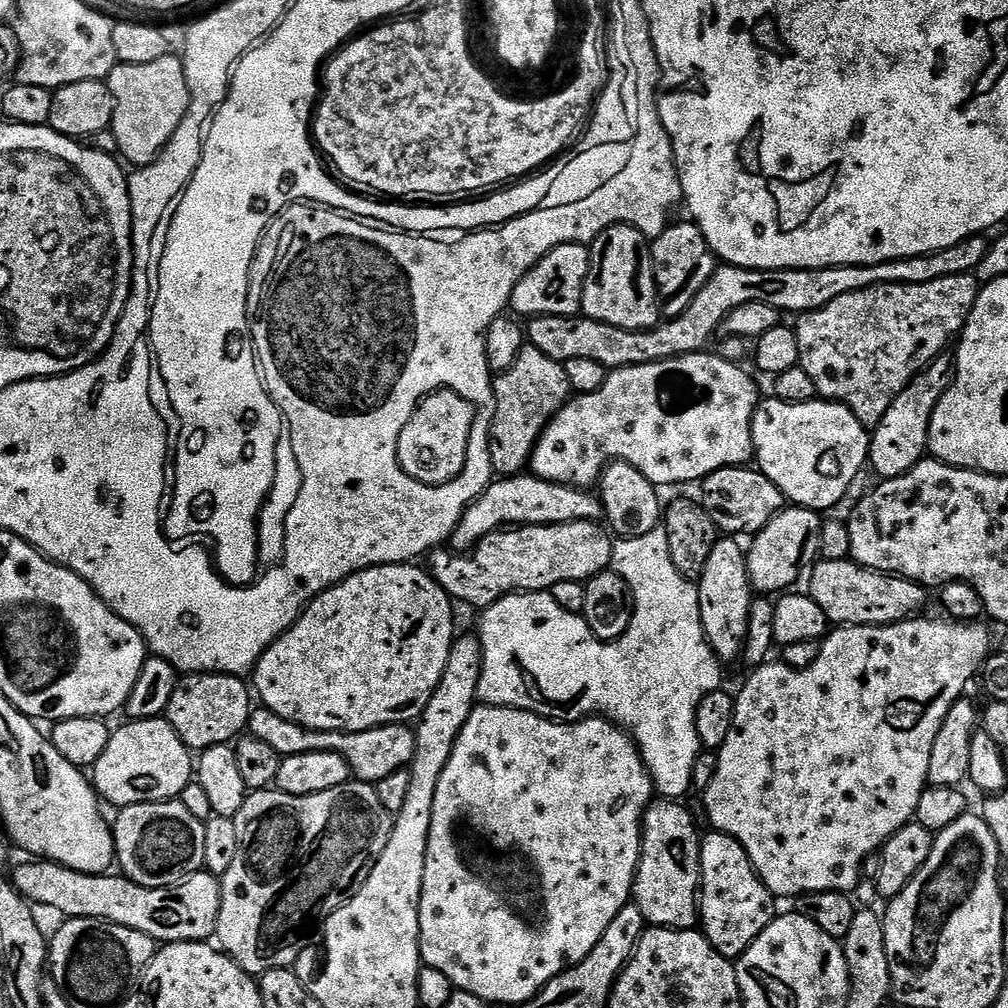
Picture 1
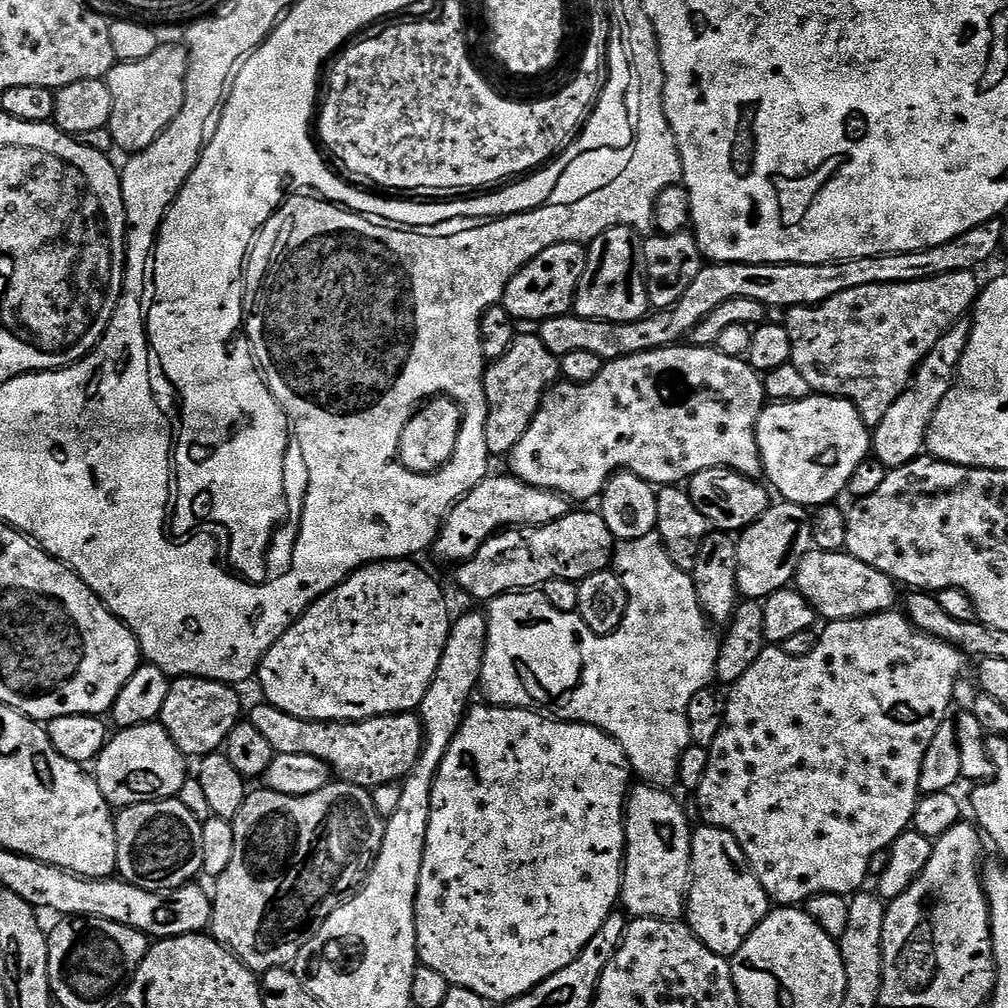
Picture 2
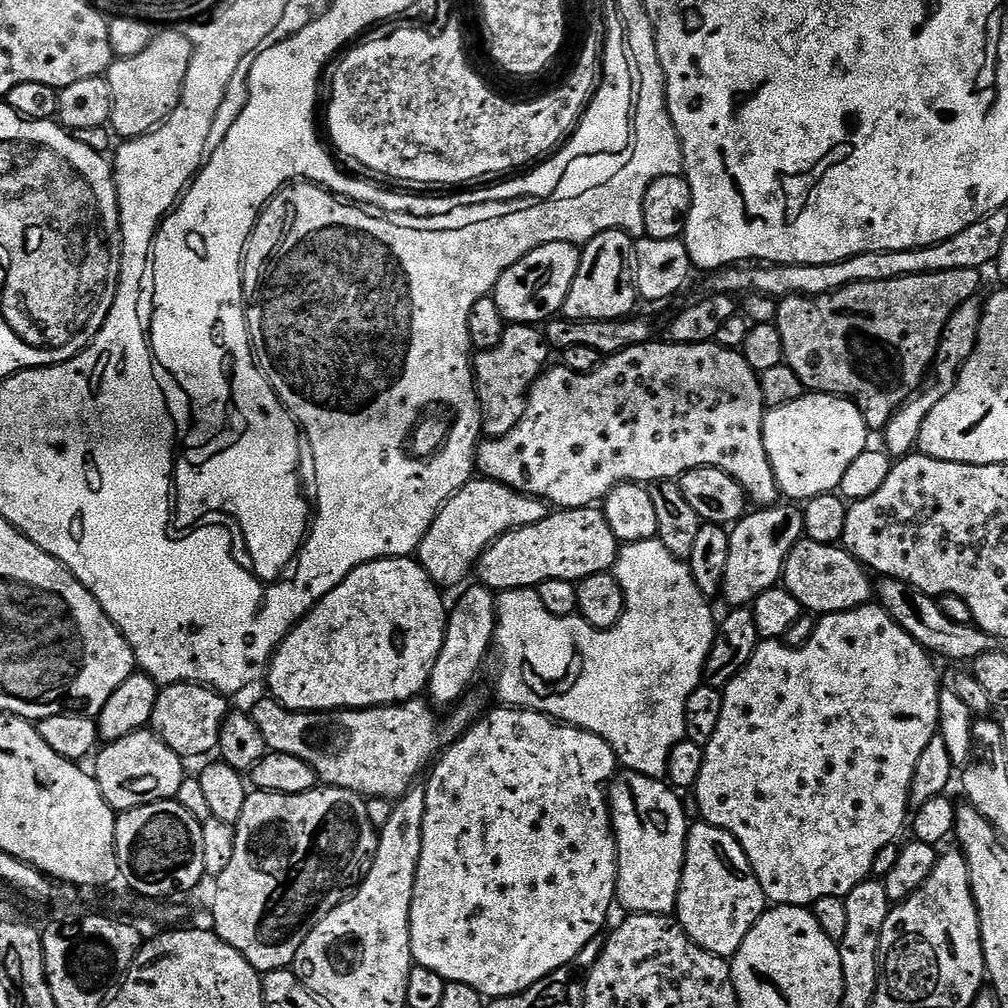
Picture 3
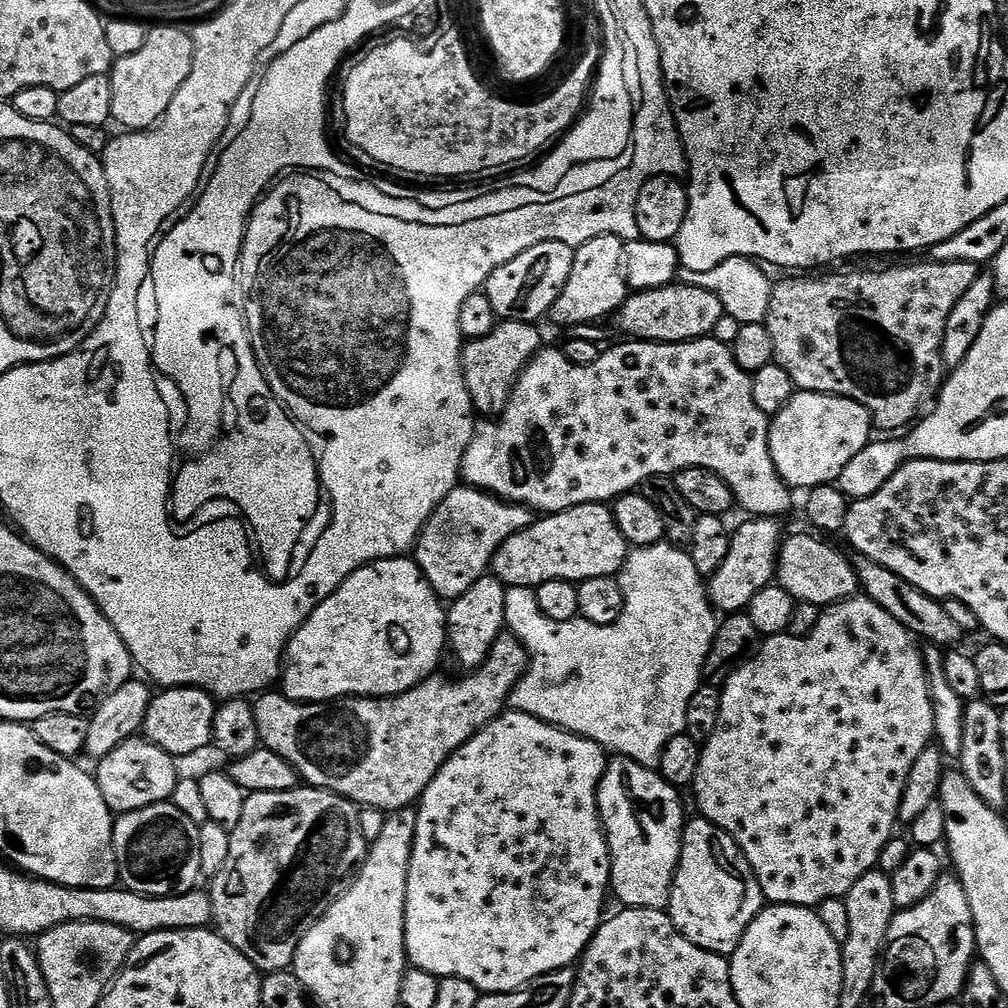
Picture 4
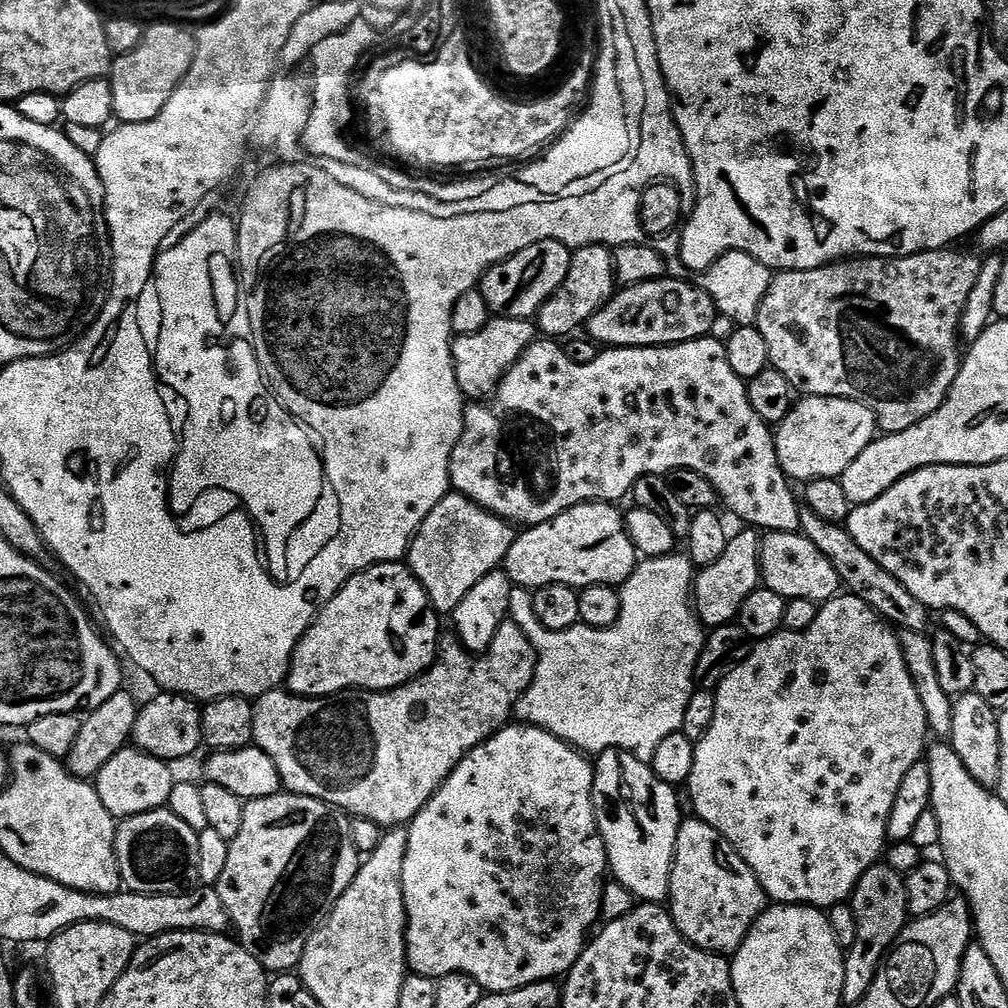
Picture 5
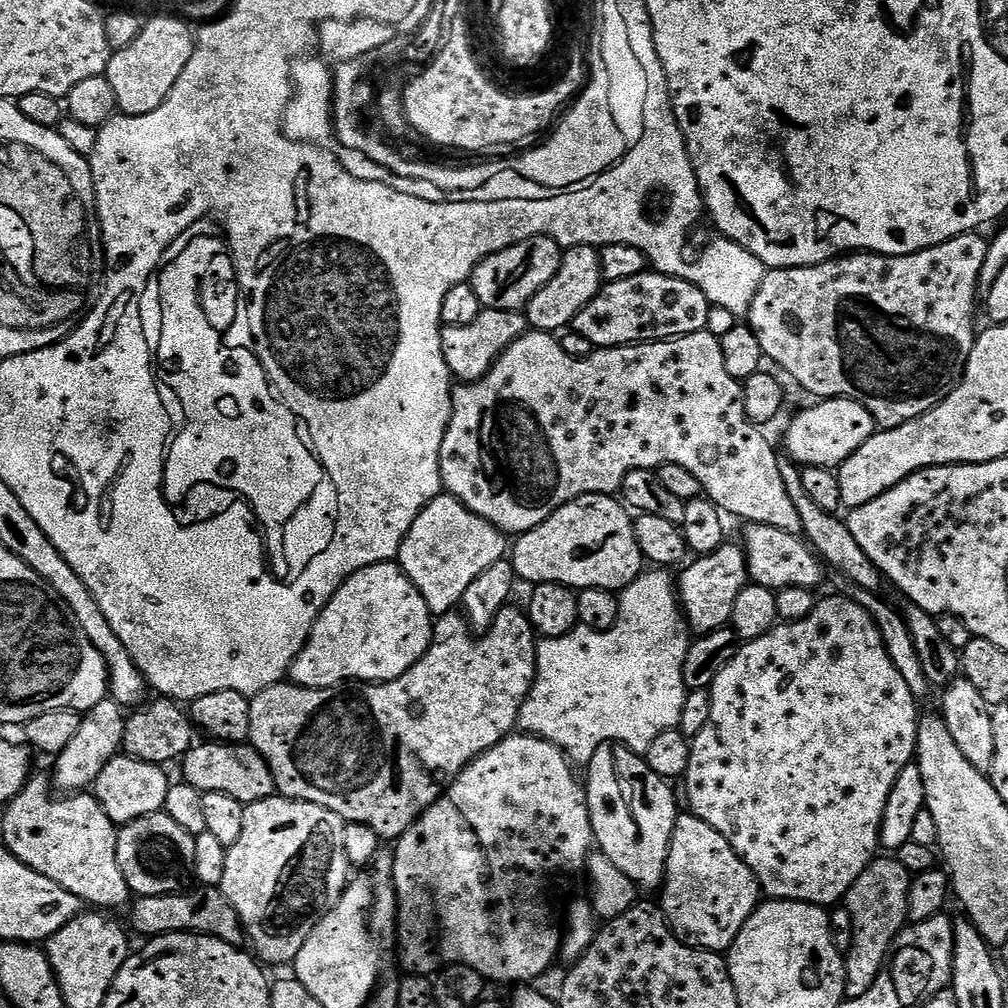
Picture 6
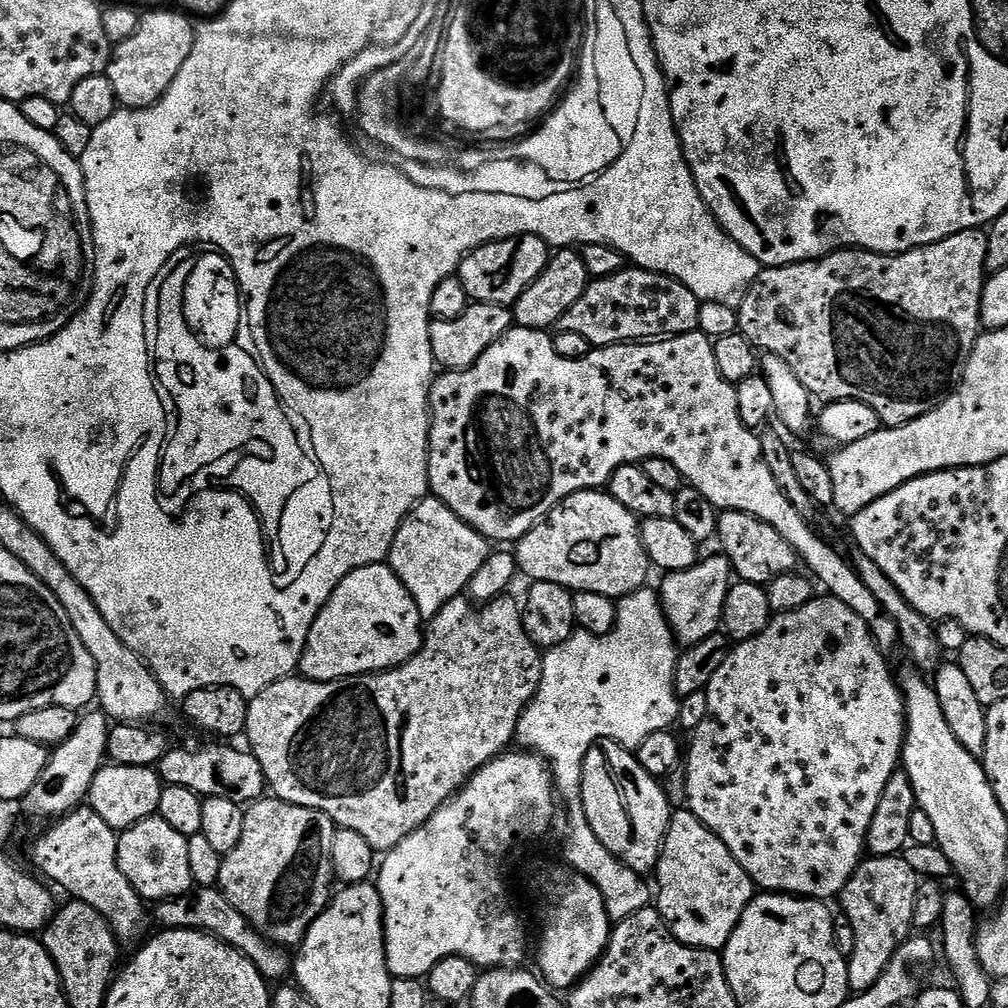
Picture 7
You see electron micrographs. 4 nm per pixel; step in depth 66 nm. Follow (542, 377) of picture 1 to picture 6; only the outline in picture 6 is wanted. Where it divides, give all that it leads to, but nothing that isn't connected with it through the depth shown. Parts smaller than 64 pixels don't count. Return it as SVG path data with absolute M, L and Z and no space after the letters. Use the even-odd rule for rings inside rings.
M481 308L478 318L474 318L474 322L467 326L441 327L442 354L446 358L449 373L460 382L482 379L492 368L492 363L527 331L528 317L523 311L511 312L493 308Z

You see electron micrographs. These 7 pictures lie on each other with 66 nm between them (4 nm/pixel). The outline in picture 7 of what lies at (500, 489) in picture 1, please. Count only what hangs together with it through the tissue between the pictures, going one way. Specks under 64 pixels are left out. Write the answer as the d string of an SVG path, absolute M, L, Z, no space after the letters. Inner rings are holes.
M429 494L412 507L402 522L386 563L394 570L402 586L410 590L421 616L431 622L446 602L467 589L489 554L490 541L450 510L446 502Z

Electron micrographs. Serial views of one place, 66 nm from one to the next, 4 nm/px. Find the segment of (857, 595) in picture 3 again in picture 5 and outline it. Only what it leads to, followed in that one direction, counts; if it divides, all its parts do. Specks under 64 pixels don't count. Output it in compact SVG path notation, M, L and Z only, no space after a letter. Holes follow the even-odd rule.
M764 532L760 542L760 578L763 587L774 590L784 601L809 600L821 605L825 600L833 600L841 595L842 585L838 570L806 538L803 532Z

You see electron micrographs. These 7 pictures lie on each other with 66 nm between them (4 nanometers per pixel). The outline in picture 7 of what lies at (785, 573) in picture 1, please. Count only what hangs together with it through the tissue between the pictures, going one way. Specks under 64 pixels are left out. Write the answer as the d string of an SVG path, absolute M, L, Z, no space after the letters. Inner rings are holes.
M723 554L701 559L685 572L669 572L658 584L658 595L664 606L664 614L672 625L672 634L677 645L687 646L702 642L702 638L710 638L721 631L724 623L724 607L726 594L734 583L732 564Z

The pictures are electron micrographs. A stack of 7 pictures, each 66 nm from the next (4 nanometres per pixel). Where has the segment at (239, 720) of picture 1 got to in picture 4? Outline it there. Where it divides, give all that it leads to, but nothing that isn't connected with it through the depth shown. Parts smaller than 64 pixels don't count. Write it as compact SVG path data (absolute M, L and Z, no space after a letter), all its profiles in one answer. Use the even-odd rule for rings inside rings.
M165 688L157 691L150 702L150 710L146 710L143 739L174 758L192 756L211 745L212 723L217 707L217 701L201 688Z

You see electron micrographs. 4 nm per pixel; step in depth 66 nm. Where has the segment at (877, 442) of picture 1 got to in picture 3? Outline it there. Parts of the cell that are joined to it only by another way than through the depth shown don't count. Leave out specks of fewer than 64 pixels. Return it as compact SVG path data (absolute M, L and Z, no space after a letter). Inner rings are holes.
M973 298L962 302L962 306L958 306L958 310L950 314L950 322L946 322L946 330L942 330L942 338L938 342L938 350L932 361L930 375L921 384L919 390L914 392L910 399L895 412L886 428L883 429L882 436L886 444L884 448L891 457L903 458L917 447L926 416L956 385L961 369L973 353L974 346L978 346L982 315L982 304L978 301L979 299Z

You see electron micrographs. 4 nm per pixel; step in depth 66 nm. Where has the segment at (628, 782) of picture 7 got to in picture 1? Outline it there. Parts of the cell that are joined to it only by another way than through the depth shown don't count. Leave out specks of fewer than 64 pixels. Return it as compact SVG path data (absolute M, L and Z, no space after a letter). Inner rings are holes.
M657 799L644 812L640 829L640 861L636 867L636 881L632 883L634 902L642 910L645 921L658 928L691 928L698 924L698 897L700 895L700 837L696 824L683 803Z

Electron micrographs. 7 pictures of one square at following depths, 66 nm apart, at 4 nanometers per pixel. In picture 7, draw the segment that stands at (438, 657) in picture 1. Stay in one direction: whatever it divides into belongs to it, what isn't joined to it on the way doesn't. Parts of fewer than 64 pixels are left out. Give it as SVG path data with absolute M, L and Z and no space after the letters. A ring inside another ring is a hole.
M387 563L371 564L355 568L334 590L334 594L326 602L326 606L318 614L314 626L308 635L308 647L305 648L299 675L306 680L318 682L334 682L344 680L347 676L366 676L369 672L385 672L387 668L398 668L424 645L426 621L421 616L410 590L402 586L402 582L389 568Z

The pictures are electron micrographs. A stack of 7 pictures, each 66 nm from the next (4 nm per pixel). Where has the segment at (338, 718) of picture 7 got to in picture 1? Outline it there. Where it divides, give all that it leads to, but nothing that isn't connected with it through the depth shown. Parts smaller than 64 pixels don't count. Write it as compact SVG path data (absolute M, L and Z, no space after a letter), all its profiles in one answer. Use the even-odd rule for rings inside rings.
M256 706L248 720L247 731L262 738L280 757L293 756L303 752L337 752L346 758L353 777L366 784L376 784L386 774L392 774L411 765L414 758L414 731L408 724L387 724L361 732L312 732L309 728L298 726L270 709Z

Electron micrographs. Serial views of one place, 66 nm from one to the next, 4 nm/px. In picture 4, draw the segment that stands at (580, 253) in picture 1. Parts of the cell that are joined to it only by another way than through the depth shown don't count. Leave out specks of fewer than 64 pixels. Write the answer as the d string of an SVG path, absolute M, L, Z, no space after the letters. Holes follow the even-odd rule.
M542 242L538 246L530 246L530 250L518 254L518 258L510 258L506 266L498 266L482 289L490 298L490 306L494 306L497 318L527 324L536 324L543 316L545 319L554 302L558 302L558 294L562 294L566 278L570 278L575 253L576 249L566 242Z

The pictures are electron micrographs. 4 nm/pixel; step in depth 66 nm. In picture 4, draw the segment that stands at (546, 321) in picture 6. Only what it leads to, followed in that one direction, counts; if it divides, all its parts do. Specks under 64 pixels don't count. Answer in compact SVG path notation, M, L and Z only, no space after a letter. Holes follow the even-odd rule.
M617 236L590 238L576 249L570 278L566 278L566 286L562 286L558 302L554 302L550 320L568 330L574 330L580 324L604 322L600 320L607 316L609 319L616 313L629 295L630 289L624 277L624 241Z

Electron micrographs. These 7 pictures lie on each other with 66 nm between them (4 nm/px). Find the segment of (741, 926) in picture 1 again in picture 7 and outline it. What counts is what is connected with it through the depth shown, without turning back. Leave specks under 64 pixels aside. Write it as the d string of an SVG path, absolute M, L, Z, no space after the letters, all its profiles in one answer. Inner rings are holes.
M687 810L672 813L672 821L668 824L660 851L660 860L656 863L654 884L654 907L674 938L691 948L705 948L711 952L720 952L726 942L730 942L734 926L738 926L746 906L758 892L756 885L752 883L752 876L746 874L746 870L738 866L734 854L726 850L726 842L722 842L722 838L714 835L693 812Z

